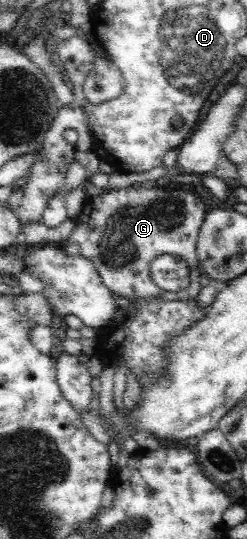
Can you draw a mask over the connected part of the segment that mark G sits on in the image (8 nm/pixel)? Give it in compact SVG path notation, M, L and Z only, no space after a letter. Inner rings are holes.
M193 178L181 184L181 188L167 186L166 181L155 186L105 190L99 195L87 196L81 212L73 219L73 230L65 246L70 243L79 246L79 255L97 269L103 285L130 302L191 300L202 288L199 277L203 269L198 261L196 242L207 214L207 206L197 195L197 180ZM159 254L171 254L188 264L190 283L186 289L167 292L151 282L149 262Z

